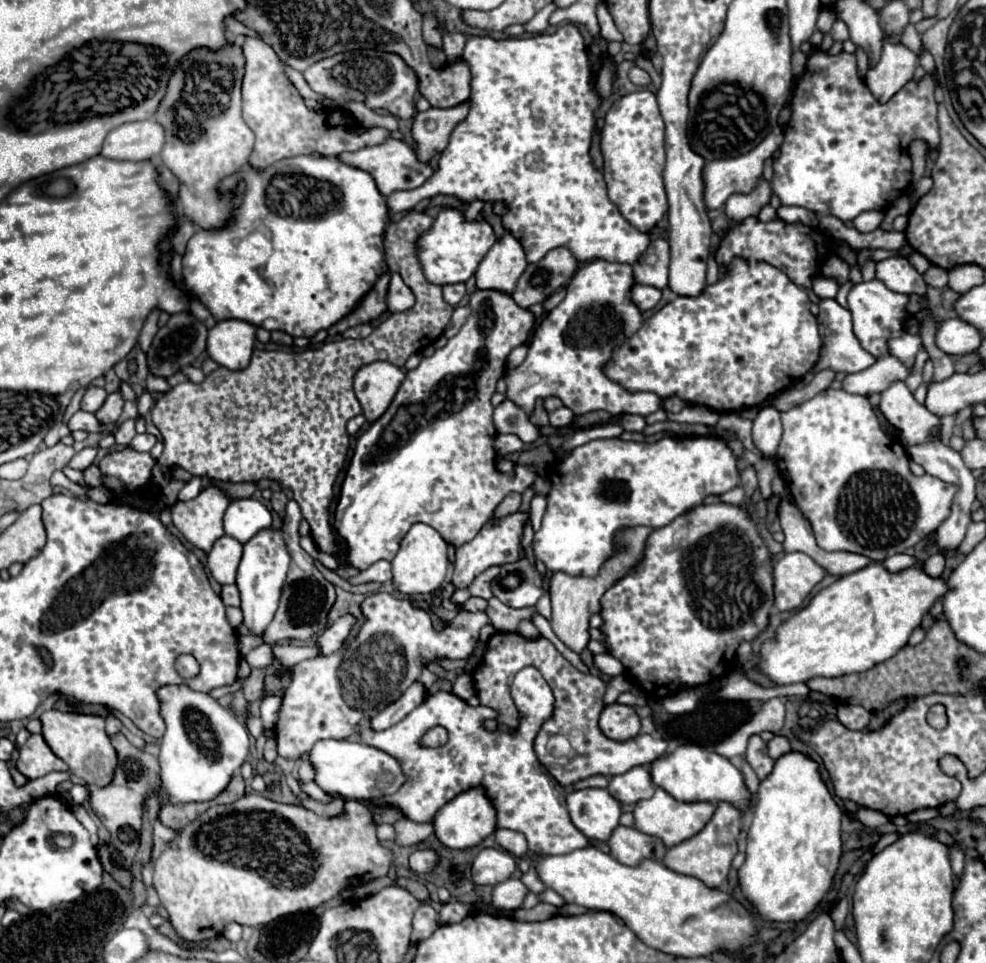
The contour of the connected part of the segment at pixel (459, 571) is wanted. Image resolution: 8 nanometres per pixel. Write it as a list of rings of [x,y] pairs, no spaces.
[[[513,513],[503,519],[491,519],[473,541],[461,545],[457,549],[455,559],[455,571],[453,571],[453,585],[457,589],[465,589],[479,573],[483,573],[491,565],[505,565],[519,559],[519,547],[521,547],[521,529],[527,521],[527,513]]]

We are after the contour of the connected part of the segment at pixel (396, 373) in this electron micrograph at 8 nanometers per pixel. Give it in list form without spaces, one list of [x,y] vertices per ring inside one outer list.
[[[377,361],[371,365],[365,365],[355,375],[355,395],[363,407],[363,415],[369,423],[377,421],[381,413],[389,407],[389,401],[393,401],[401,381],[405,379],[403,369],[387,363]]]

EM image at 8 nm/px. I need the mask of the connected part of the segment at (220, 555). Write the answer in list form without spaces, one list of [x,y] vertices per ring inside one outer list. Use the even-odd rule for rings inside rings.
[[[223,535],[221,539],[217,539],[211,553],[207,555],[207,567],[209,573],[219,585],[235,583],[241,553],[243,553],[243,547],[233,537]]]

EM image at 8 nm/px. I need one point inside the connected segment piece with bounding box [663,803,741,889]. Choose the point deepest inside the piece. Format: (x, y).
(707, 856)

